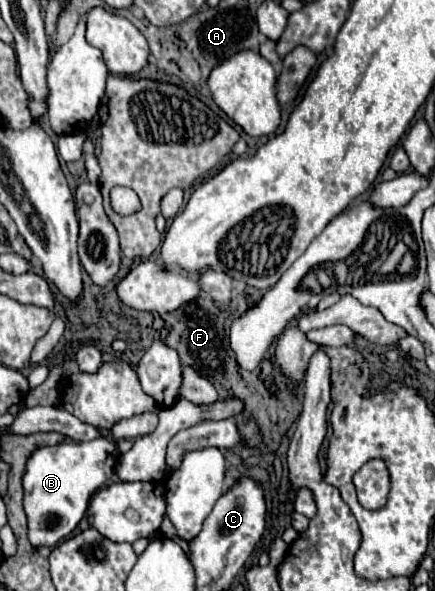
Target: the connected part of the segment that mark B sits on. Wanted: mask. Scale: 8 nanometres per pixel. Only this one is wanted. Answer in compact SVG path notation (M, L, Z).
M105 438L89 442L61 442L37 450L27 462L27 474L23 476L25 512L27 512L27 536L33 548L57 546L63 542L81 522L89 498L95 490L109 482L117 464L117 446Z

